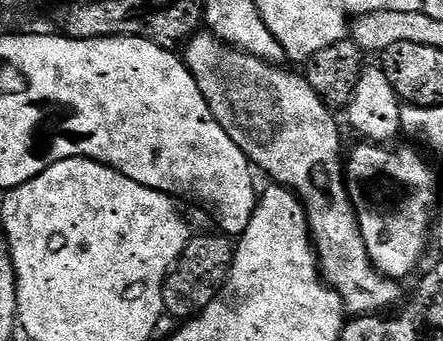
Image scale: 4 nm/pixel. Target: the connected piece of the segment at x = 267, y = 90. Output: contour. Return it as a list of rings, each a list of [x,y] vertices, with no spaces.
[[[207,30],[197,32],[183,45],[182,59],[194,82],[198,82],[198,90],[202,90],[202,98],[206,98],[206,106],[210,106],[218,126],[234,138],[242,154],[246,154],[259,171],[261,168],[268,172],[273,185],[290,188],[299,196],[304,213],[308,215],[308,230],[323,283],[340,295],[345,313],[353,317],[370,316],[383,313],[383,308],[394,307],[400,300],[401,285],[392,277],[383,276],[372,264],[366,250],[346,183],[346,156],[343,151],[340,153],[340,128],[332,117],[335,116],[333,109],[308,85],[303,75],[295,76],[287,72],[287,67],[267,64],[262,58],[241,52]]]

